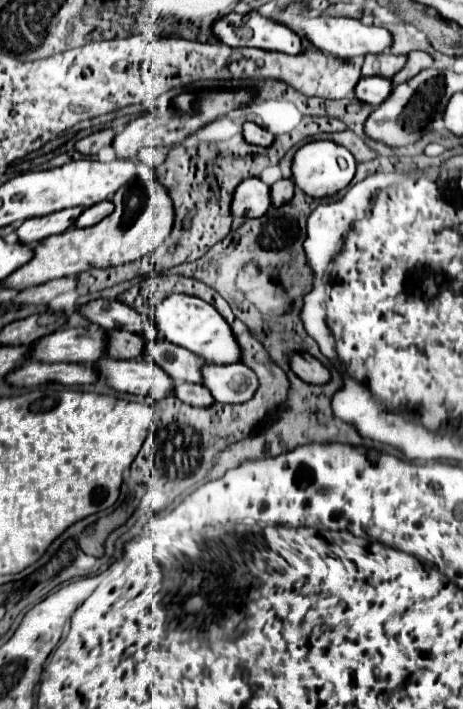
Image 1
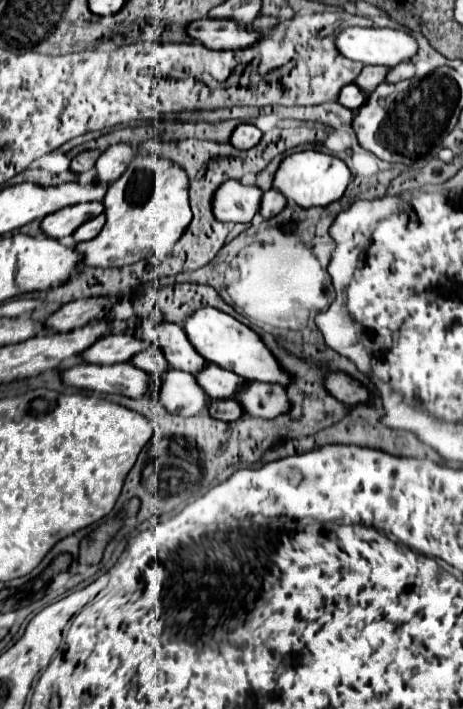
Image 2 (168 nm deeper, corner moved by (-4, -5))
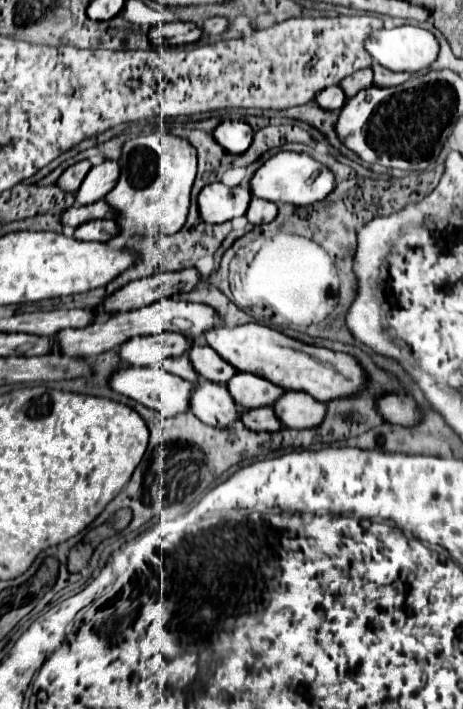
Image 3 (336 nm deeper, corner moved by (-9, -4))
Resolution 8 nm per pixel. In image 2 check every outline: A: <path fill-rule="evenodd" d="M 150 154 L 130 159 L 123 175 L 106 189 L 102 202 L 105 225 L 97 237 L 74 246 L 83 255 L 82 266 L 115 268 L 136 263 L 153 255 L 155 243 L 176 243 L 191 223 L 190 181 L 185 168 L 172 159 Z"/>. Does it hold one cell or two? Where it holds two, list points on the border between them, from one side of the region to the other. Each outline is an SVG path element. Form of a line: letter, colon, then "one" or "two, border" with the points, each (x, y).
A: one

